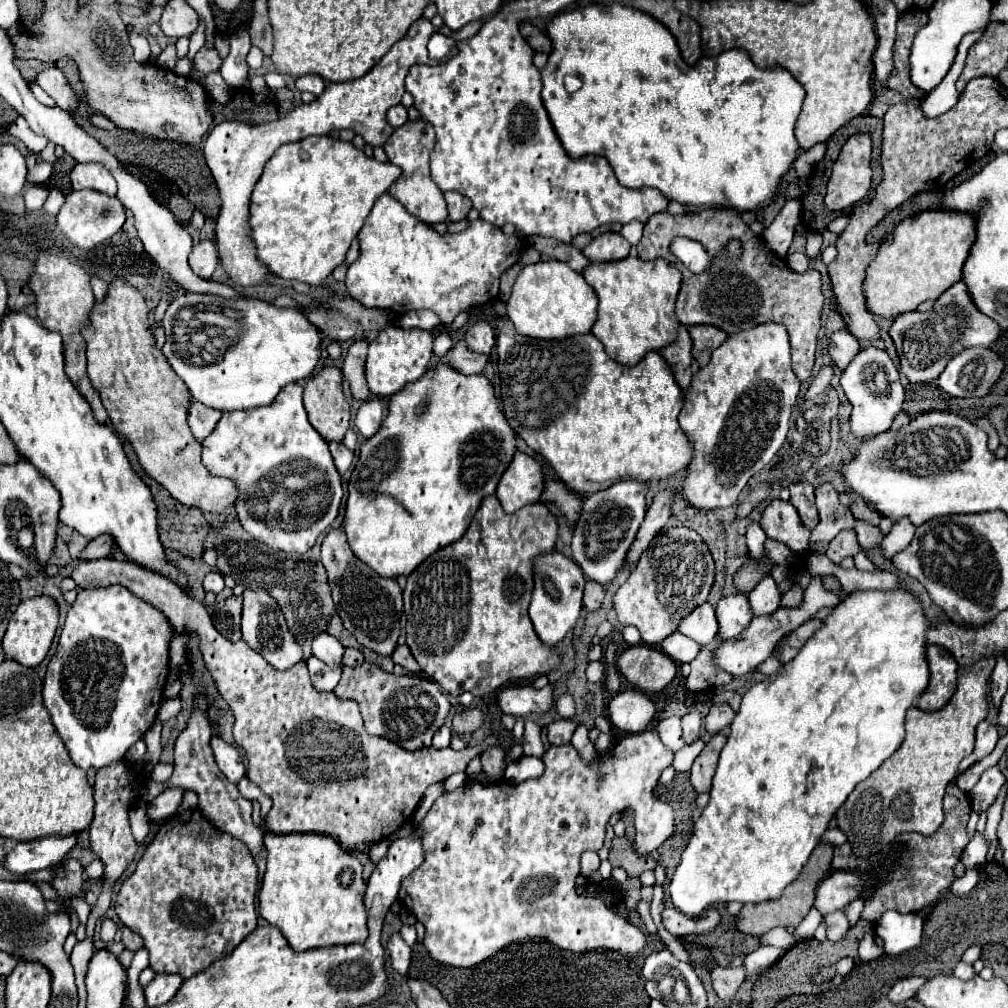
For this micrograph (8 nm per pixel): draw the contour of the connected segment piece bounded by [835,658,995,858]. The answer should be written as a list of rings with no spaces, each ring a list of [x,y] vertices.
[[[983,658],[971,668],[959,668],[957,692],[949,700],[949,704],[937,712],[923,712],[919,708],[911,708],[907,712],[905,728],[907,736],[899,750],[885,760],[867,780],[863,780],[845,800],[845,804],[835,812],[835,820],[839,830],[847,836],[847,842],[853,846],[853,854],[861,858],[869,858],[871,854],[879,854],[883,846],[891,844],[903,832],[917,832],[921,836],[931,836],[943,824],[943,792],[945,786],[955,780],[959,762],[973,752],[975,746],[975,726],[987,718],[987,680],[995,668],[995,660]]]

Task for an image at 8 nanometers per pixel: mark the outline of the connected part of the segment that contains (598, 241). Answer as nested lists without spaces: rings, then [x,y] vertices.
[[[607,232],[595,238],[589,246],[585,246],[583,254],[589,258],[589,262],[613,262],[627,258],[629,248],[629,242],[621,234]]]

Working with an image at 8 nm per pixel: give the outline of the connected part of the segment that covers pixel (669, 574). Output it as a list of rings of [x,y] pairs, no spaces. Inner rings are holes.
[[[689,528],[665,530],[655,538],[653,546],[641,556],[641,564],[637,564],[627,582],[613,596],[617,618],[623,626],[633,624],[645,644],[659,646],[693,608],[707,600],[713,582],[715,562],[703,538]]]

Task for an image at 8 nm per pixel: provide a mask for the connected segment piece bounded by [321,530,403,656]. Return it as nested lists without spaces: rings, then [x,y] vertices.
[[[331,530],[321,546],[321,562],[329,576],[329,586],[333,594],[335,612],[343,620],[343,626],[357,638],[357,642],[365,648],[381,656],[391,656],[397,638],[399,638],[399,618],[403,614],[401,588],[395,580],[381,578],[375,570],[363,564],[349,548],[347,536],[343,530]]]

